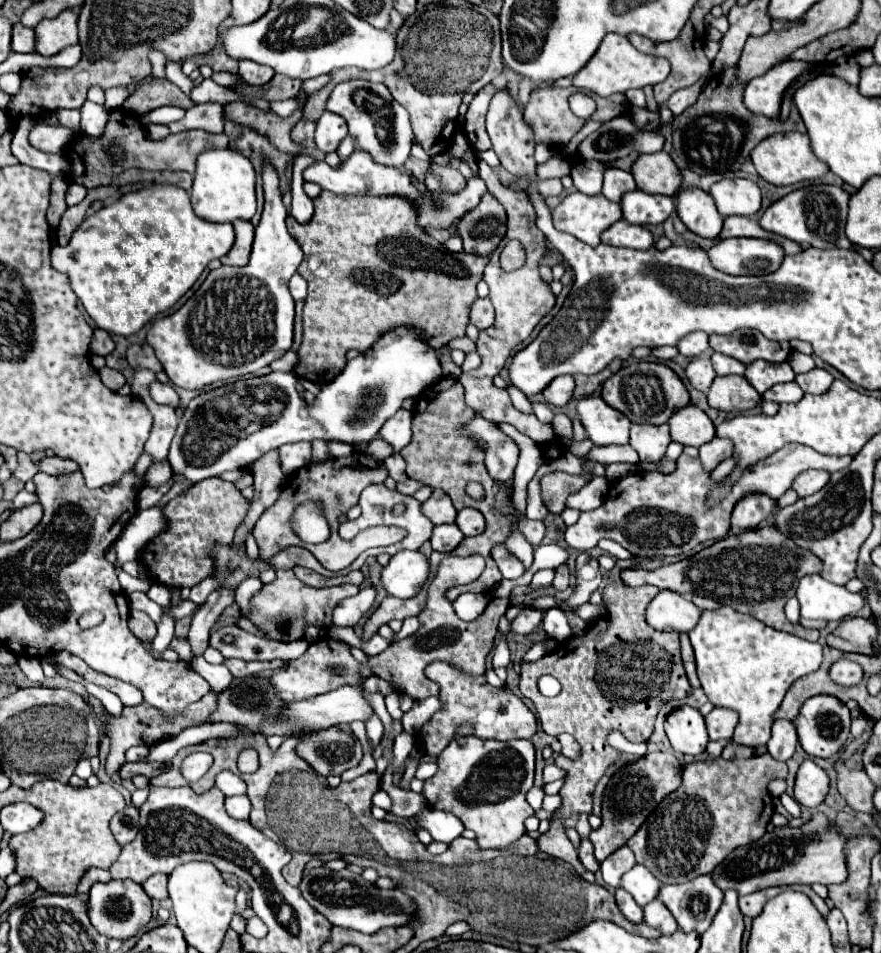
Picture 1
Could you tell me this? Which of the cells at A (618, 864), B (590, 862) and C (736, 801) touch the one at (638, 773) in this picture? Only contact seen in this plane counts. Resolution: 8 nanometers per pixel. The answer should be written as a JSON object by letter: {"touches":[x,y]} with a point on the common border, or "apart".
{"A":{"touches":[613,852]},"B":{"touches":[593,850]},"C":{"touches":[656,805]}}

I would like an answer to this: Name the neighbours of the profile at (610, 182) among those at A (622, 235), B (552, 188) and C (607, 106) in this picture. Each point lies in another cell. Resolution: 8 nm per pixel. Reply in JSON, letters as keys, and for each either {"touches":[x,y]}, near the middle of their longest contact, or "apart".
{"A":"apart","B":"apart","C":"apart"}

